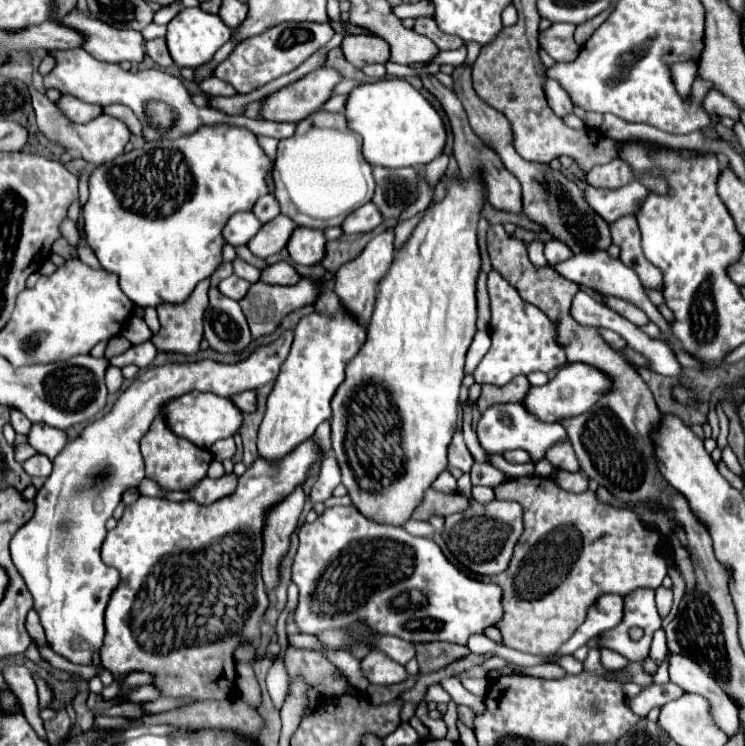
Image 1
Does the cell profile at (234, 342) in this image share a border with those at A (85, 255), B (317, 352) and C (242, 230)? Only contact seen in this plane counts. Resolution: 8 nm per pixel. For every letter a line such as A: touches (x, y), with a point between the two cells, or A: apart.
A: apart
B: apart
C: apart

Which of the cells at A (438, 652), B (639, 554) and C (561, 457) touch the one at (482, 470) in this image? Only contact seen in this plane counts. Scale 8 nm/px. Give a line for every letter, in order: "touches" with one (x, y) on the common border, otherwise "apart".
A: apart
B: touches (500, 482)
C: apart

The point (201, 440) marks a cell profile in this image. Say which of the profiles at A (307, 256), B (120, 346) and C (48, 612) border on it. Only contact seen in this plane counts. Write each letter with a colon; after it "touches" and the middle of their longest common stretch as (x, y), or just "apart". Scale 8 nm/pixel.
A: apart
B: apart
C: touches (195, 391)

